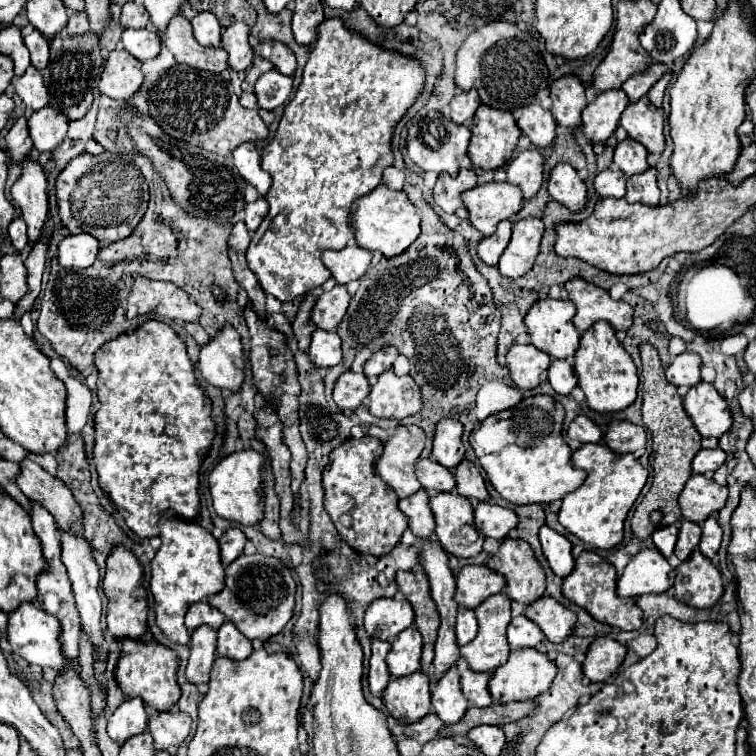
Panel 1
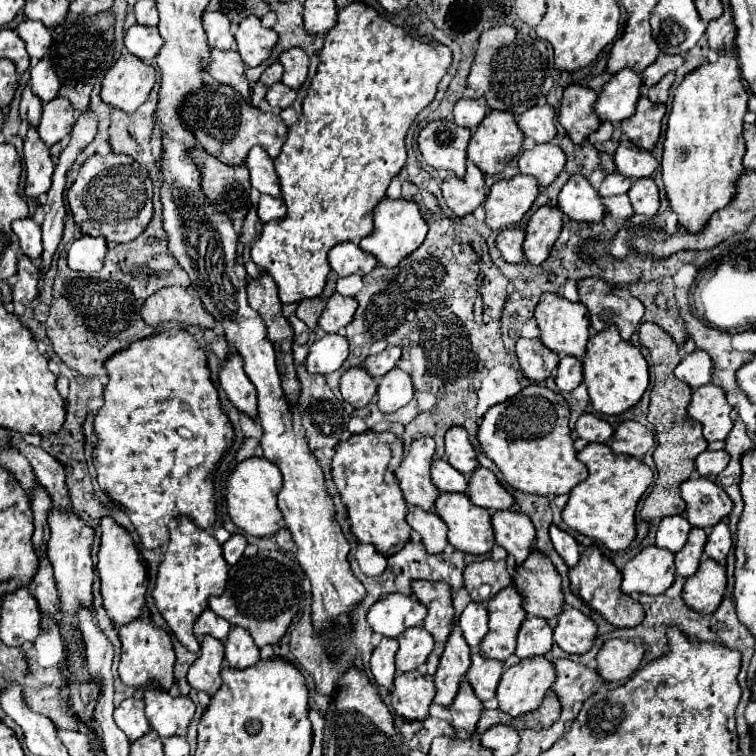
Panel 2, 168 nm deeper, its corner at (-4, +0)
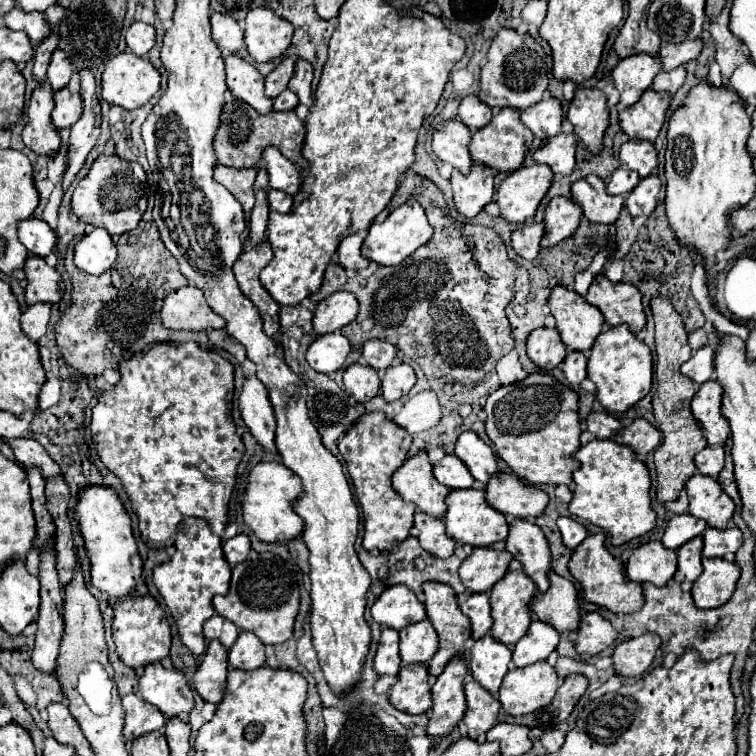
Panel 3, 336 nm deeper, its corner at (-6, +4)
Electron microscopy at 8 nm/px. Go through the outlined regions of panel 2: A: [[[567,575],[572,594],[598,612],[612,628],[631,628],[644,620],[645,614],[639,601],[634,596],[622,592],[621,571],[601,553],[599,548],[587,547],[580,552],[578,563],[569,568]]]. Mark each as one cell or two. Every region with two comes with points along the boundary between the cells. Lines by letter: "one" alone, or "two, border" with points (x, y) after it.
A: one

